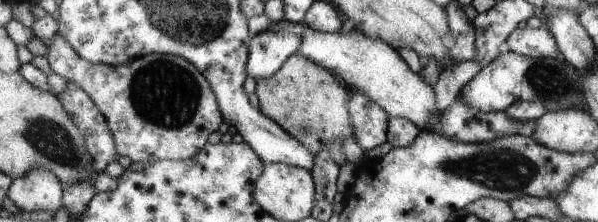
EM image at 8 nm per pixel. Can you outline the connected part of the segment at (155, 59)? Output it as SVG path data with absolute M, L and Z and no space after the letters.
M59 32L45 58L53 73L89 94L107 120L117 156L130 158L131 162L189 160L199 154L207 138L225 121L207 77L186 58L153 53L129 64L93 64L79 55Z

